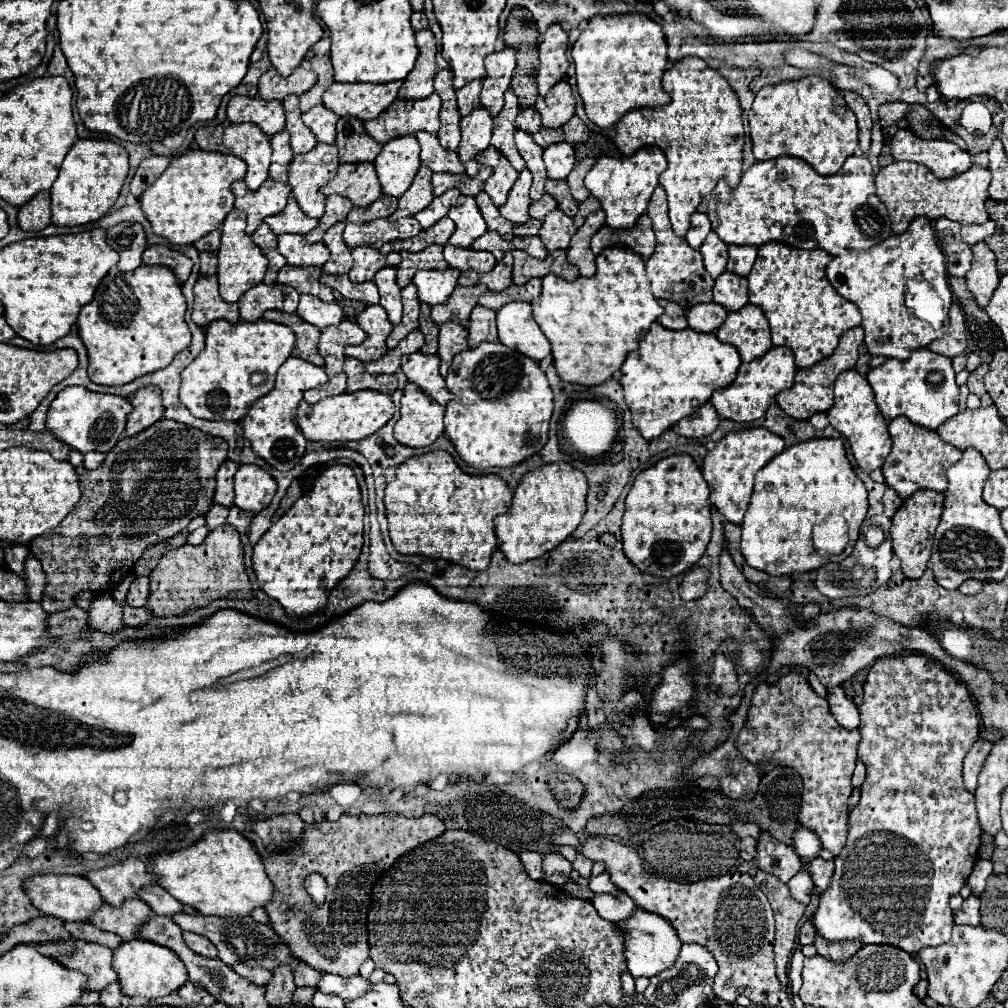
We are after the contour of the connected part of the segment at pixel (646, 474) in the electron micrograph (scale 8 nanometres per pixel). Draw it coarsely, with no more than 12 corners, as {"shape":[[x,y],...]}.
{"shape":[[666,456],[626,496],[628,560],[686,572],[712,532],[710,486]]}

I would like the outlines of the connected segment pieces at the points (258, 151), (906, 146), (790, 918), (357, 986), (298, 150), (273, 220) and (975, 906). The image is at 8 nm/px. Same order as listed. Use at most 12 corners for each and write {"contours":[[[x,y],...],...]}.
{"contours":[[[254,124],[204,126],[202,150],[248,164],[246,186],[268,180],[270,138]],[[908,128],[892,136],[892,156],[924,164],[936,178],[972,166],[948,140],[922,140]],[[758,870],[756,886],[776,916],[774,962],[788,988],[788,962],[796,946],[804,904],[784,882]],[[322,974],[318,990],[344,1002],[360,998],[370,982],[362,976]],[[298,96],[282,100],[286,130],[294,154],[316,146],[316,136],[304,126]],[[292,196],[264,222],[278,236],[308,234],[318,224]],[[974,894],[962,902],[954,922],[980,926],[980,900]]]}

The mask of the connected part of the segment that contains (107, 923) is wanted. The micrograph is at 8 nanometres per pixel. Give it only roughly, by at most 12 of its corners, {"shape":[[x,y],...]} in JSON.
{"shape":[[140,898],[104,904],[90,922],[122,940],[140,938],[152,908]]}

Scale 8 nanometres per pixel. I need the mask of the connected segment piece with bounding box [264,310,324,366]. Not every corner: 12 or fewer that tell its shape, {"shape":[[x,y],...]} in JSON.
{"shape":[[266,310],[264,318],[294,330],[298,356],[324,366],[318,354],[320,330],[298,314]]}

